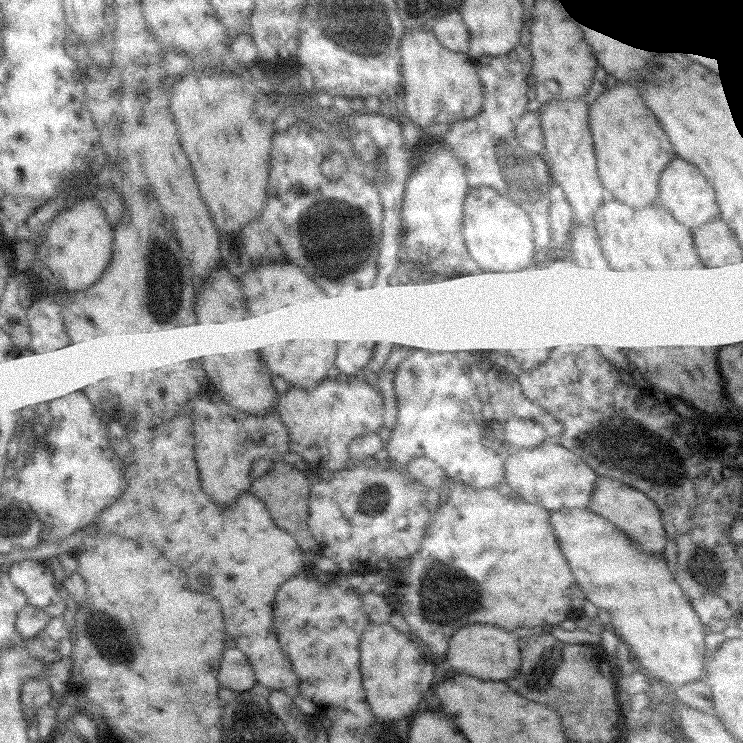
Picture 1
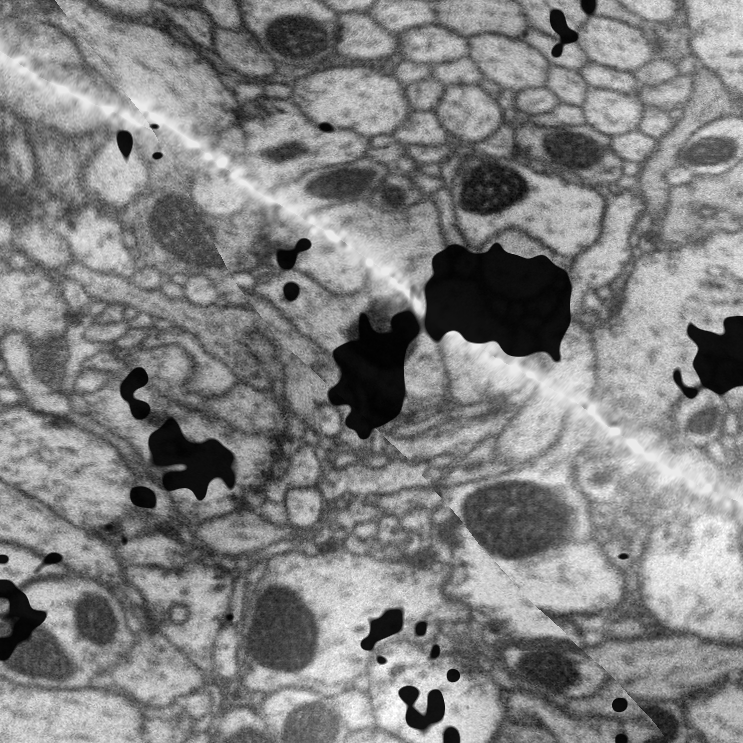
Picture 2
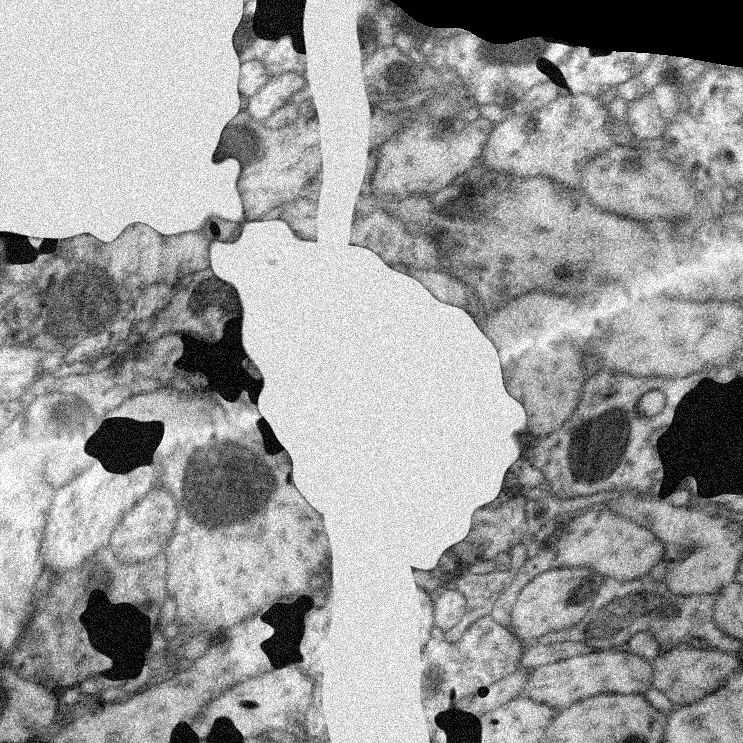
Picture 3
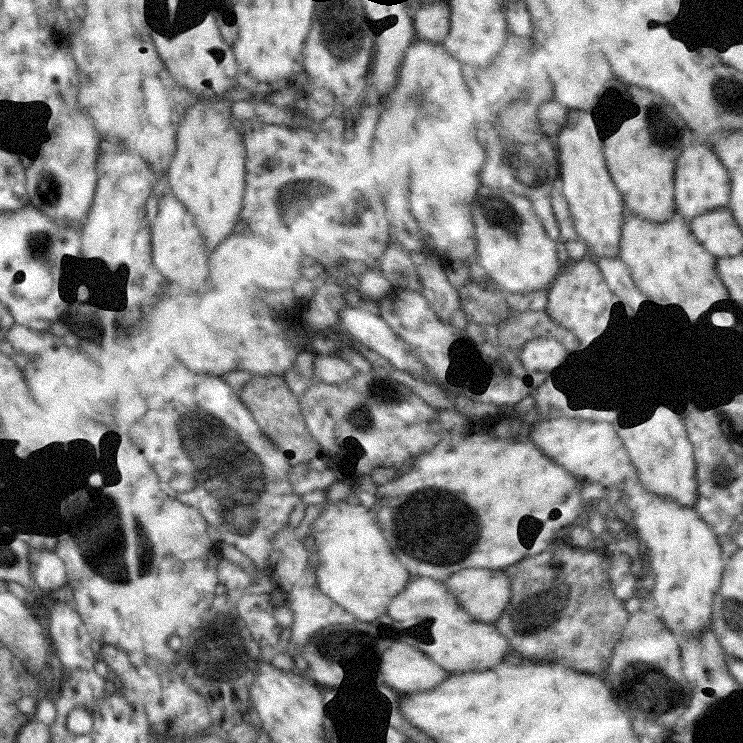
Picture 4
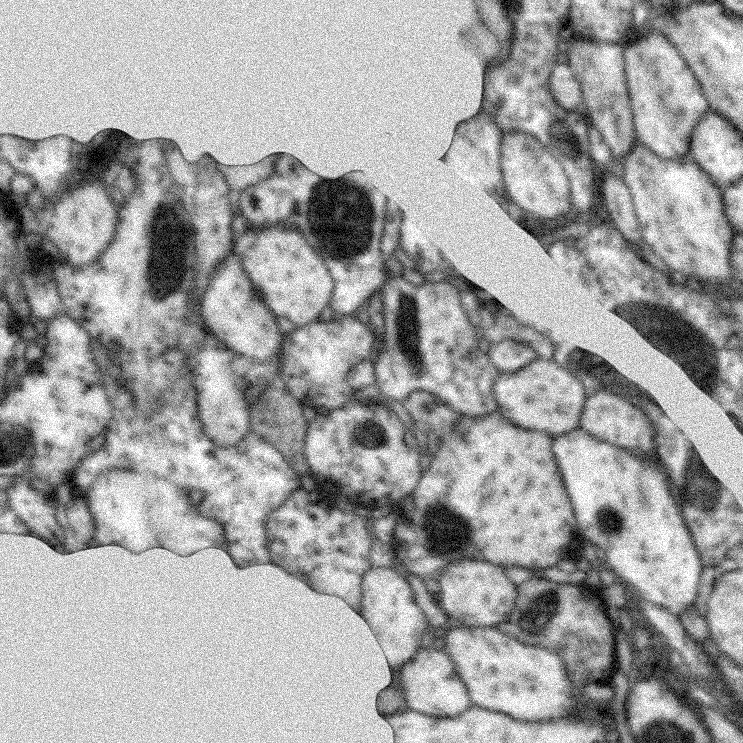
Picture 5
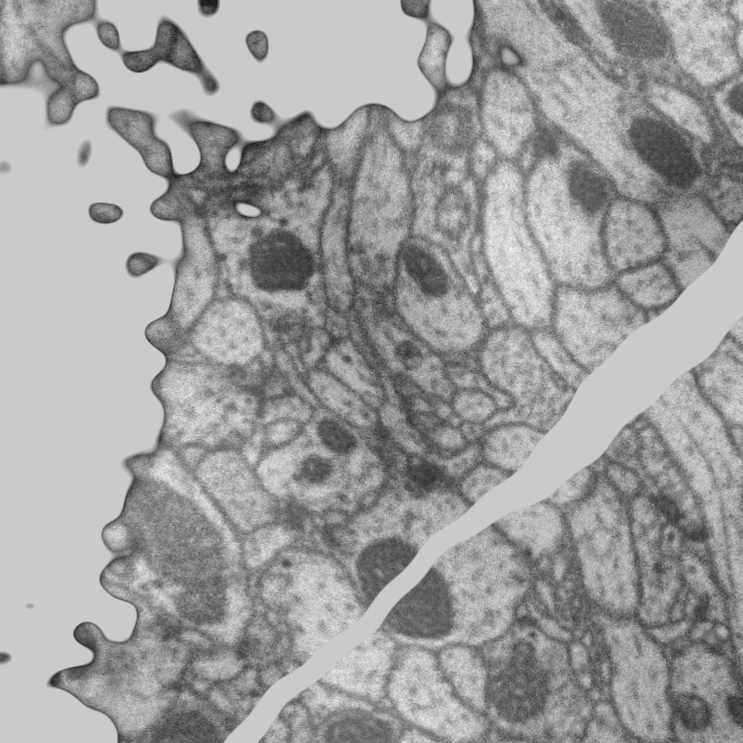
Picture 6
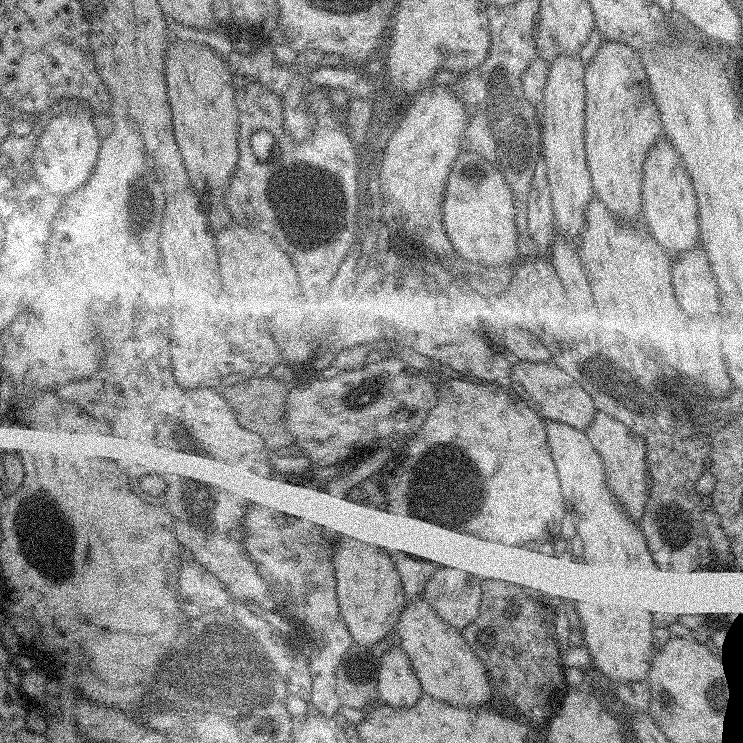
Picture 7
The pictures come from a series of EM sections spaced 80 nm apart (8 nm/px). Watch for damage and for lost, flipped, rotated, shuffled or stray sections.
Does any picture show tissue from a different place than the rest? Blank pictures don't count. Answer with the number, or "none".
2

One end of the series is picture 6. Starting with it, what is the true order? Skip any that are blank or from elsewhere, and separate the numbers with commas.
6, 4, 3, 7, 1, 5

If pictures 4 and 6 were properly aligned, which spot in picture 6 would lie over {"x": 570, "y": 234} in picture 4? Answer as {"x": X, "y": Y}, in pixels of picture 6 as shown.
{"x": 487, "y": 292}

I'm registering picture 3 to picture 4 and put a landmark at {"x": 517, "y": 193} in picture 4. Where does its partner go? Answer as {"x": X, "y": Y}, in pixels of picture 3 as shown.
{"x": 587, "y": 613}

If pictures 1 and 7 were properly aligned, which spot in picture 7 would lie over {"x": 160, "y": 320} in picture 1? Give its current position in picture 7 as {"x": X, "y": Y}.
{"x": 131, "y": 248}

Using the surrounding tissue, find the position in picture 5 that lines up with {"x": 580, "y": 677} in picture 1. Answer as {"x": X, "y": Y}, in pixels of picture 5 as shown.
{"x": 578, "y": 618}

